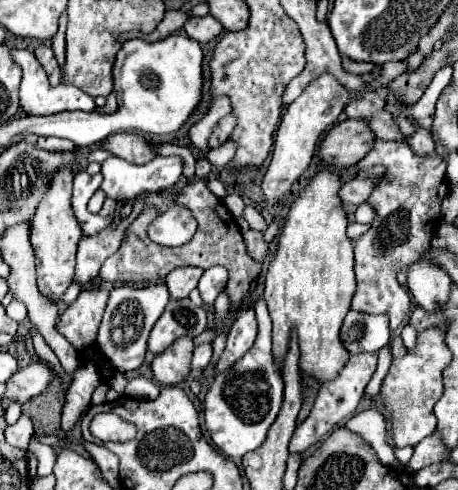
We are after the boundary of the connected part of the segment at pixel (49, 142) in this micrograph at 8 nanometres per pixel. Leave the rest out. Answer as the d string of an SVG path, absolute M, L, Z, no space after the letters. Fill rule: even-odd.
M39 137L38 146L46 151L74 151L77 146L70 140L56 137Z

